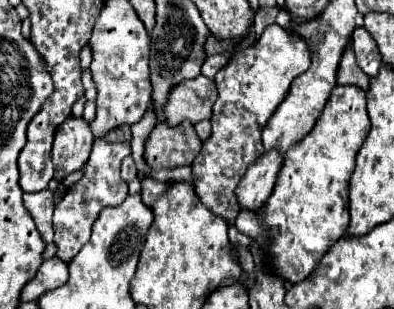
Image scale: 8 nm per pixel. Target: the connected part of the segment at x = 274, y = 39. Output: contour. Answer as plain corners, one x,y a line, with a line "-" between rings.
274,23
264,29
264,33
258,37
258,41
254,45
236,53
236,57
232,61
228,61
228,65
224,69
220,69
214,77
214,81
218,85
218,101
214,103
214,111
212,111
212,119
210,119
212,135
208,141
204,141
200,155
192,163
192,171
194,171
194,187
196,187
200,201
212,213
226,219
230,225
234,223
234,219
240,211
240,207
236,203
234,189
236,189
238,181
242,179
242,175
246,173
246,169
264,153
262,139
260,139
262,129
268,123
268,119
274,115
276,107
284,101
284,97
290,89
290,83
308,69
310,61
312,61
310,49
308,49
308,43
304,41
304,37
298,35
296,31
286,31

